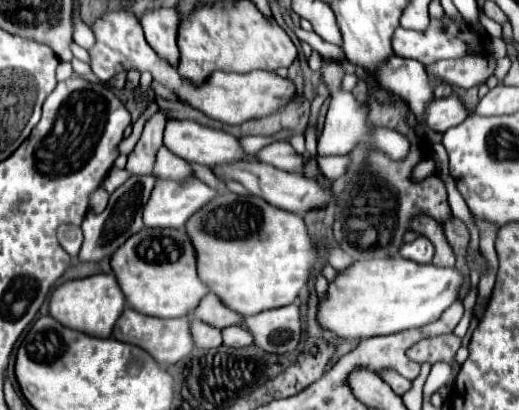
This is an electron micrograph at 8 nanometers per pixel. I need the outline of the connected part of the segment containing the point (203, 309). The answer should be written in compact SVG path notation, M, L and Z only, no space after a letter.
M208 293L208 295L202 297L202 301L198 303L198 307L196 307L194 313L192 313L192 319L200 319L200 321L216 327L216 329L224 329L224 327L228 327L228 325L238 325L238 323L244 321L238 313L234 313L232 309L228 309L228 307L226 307L216 295L212 295L212 293Z

